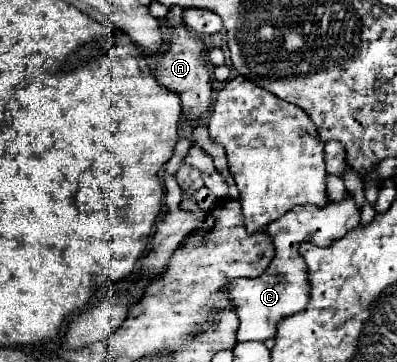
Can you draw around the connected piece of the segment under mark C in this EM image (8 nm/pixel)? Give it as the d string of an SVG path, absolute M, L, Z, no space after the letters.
M347 196L343 202L329 202L323 208L317 206L303 206L293 212L287 212L269 228L265 228L265 234L271 236L275 254L267 266L267 270L257 278L237 278L233 284L227 284L225 292L229 294L231 306L239 316L239 342L247 340L259 340L265 342L267 338L275 336L275 328L281 318L299 312L309 302L307 294L307 276L301 270L301 254L299 244L311 242L321 248L333 244L335 240L341 240L341 236L347 236L349 230L357 228L359 224L359 208L355 206L353 196Z

